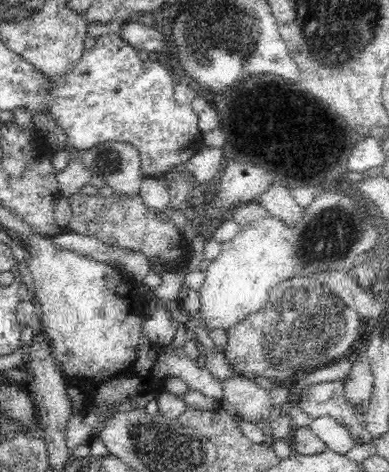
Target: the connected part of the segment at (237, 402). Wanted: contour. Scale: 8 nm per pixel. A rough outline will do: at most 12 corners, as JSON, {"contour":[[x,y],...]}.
{"contour":[[236,375],[223,396],[243,420],[258,425],[275,409],[268,391]]}

